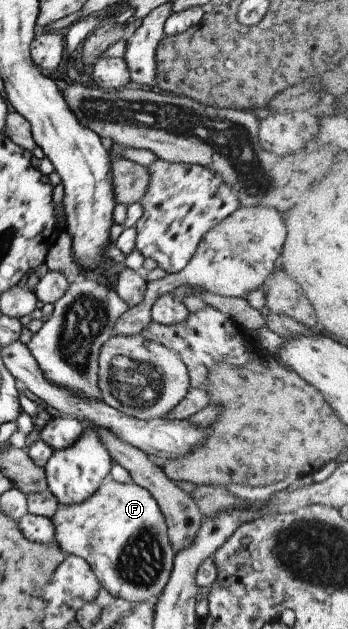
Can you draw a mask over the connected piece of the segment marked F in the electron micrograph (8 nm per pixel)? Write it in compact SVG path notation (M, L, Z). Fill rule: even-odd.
M107 476L88 499L72 505L58 504L49 520L54 528L52 540L59 550L83 559L100 587L113 598L122 598L130 603L149 601L158 596L168 581L175 550L168 541L164 516L155 499L135 483L118 483Z

